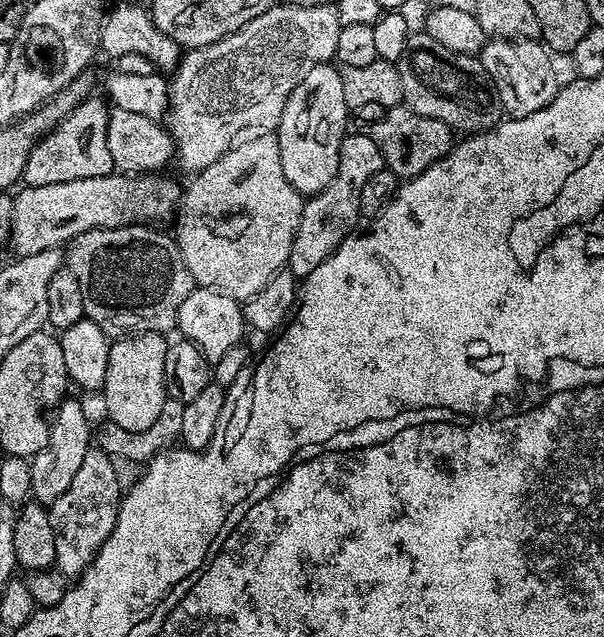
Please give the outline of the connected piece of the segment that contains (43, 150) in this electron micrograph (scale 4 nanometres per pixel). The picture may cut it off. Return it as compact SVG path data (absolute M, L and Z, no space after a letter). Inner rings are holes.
M95 95L80 102L69 117L41 137L26 159L22 181L25 186L46 187L50 183L66 183L74 179L106 177L113 172L108 154L108 118L110 109Z

